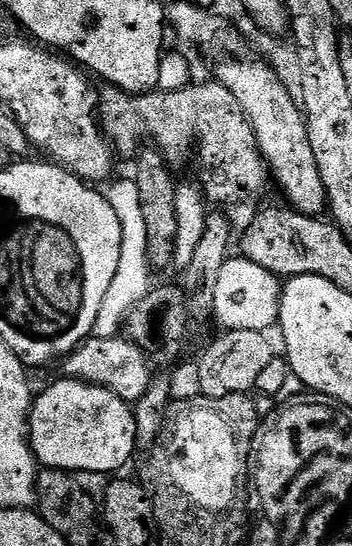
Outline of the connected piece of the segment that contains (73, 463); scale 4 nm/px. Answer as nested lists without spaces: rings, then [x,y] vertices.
[[[59,379],[43,394],[34,398],[29,418],[29,444],[40,466],[61,469],[72,475],[83,473],[115,473],[131,461],[138,442],[138,429],[134,408],[121,400],[113,391],[85,381]]]

